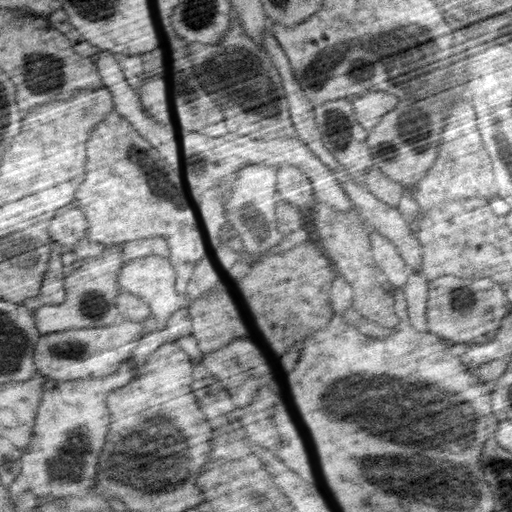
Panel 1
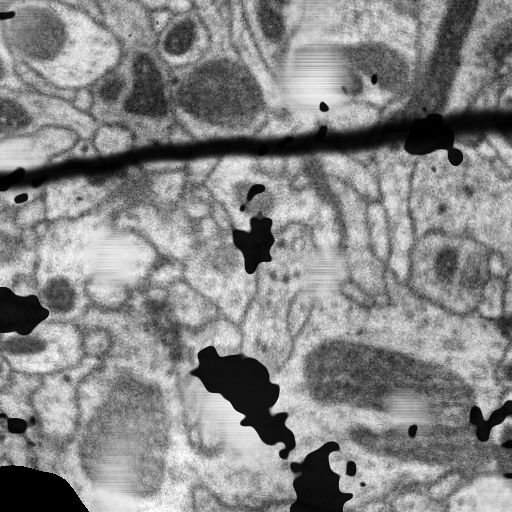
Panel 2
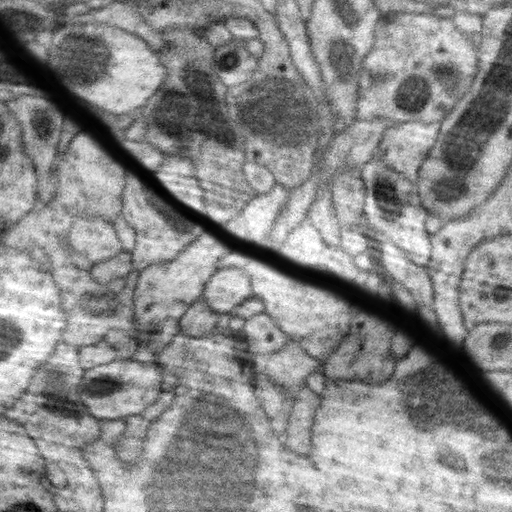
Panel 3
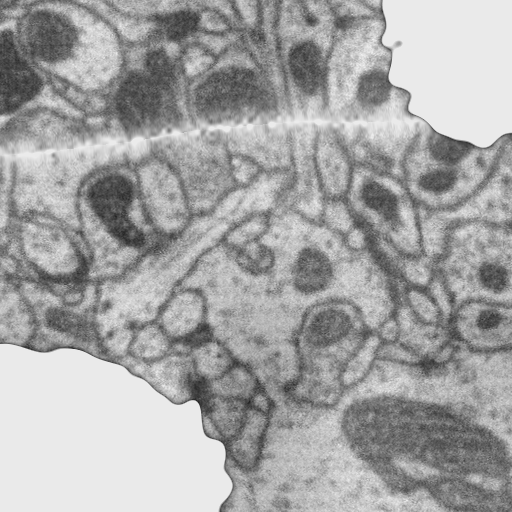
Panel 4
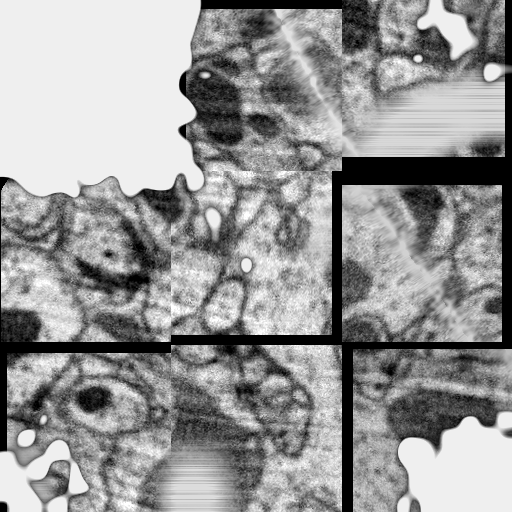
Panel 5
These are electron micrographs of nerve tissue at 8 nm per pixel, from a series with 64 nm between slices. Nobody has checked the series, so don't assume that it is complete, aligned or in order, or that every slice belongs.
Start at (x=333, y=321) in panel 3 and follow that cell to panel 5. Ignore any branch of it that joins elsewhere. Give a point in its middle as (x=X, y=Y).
(x=393, y=464)

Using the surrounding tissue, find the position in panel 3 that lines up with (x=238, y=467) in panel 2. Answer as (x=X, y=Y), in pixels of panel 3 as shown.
(x=339, y=478)

